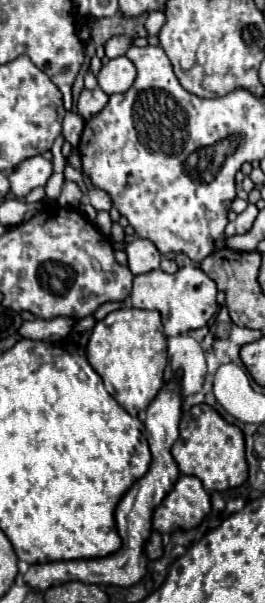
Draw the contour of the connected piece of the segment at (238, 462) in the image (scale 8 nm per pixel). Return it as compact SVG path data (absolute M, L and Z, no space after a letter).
M206 404L192 406L188 412L182 414L180 438L172 446L172 456L182 474L196 476L210 492L236 488L248 478L242 430L234 424L228 424L216 410Z

